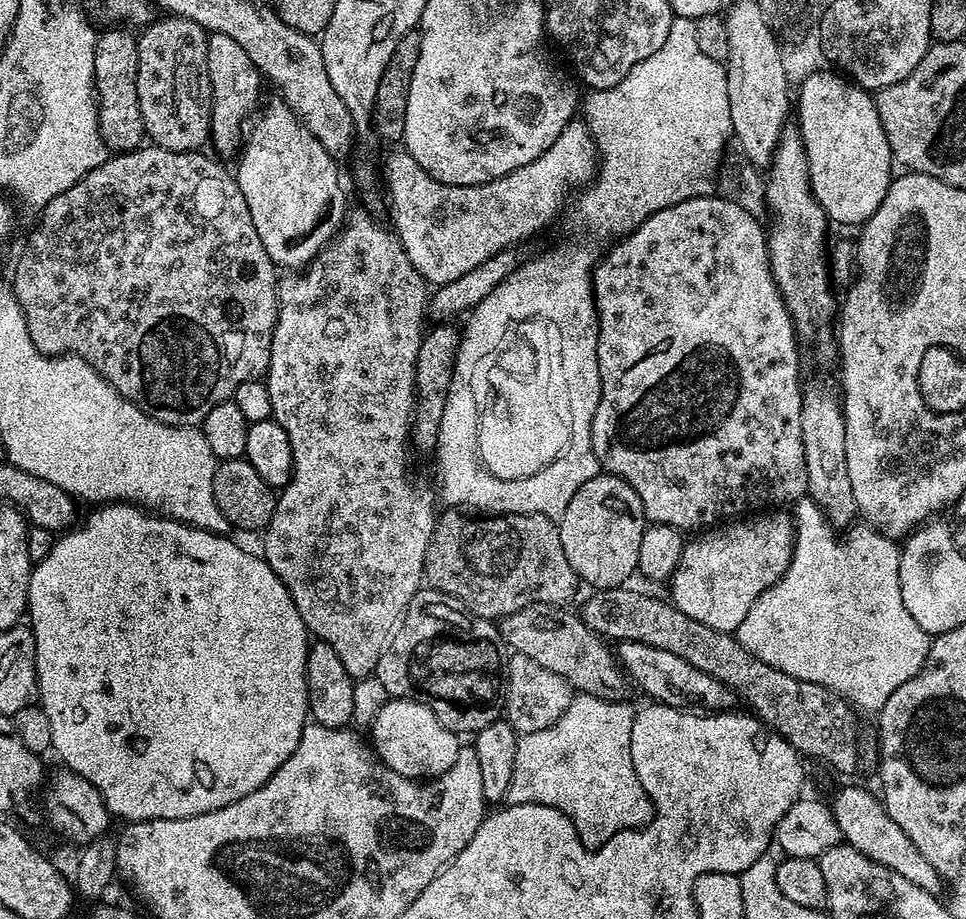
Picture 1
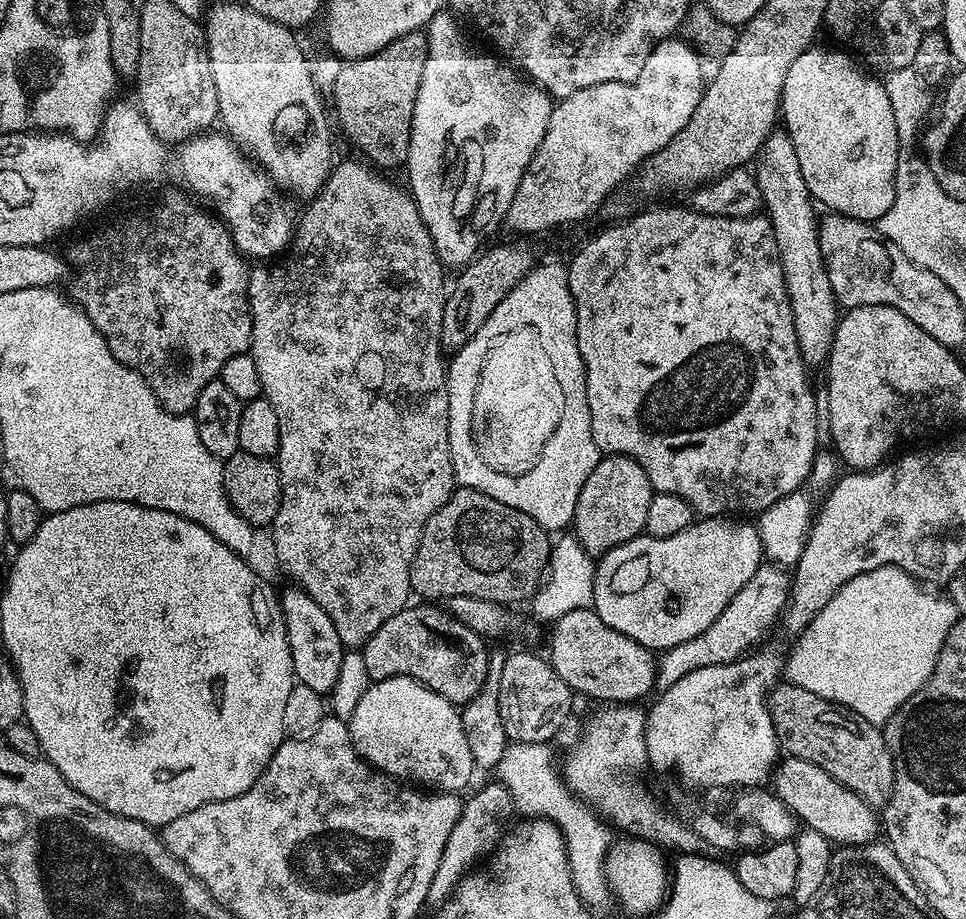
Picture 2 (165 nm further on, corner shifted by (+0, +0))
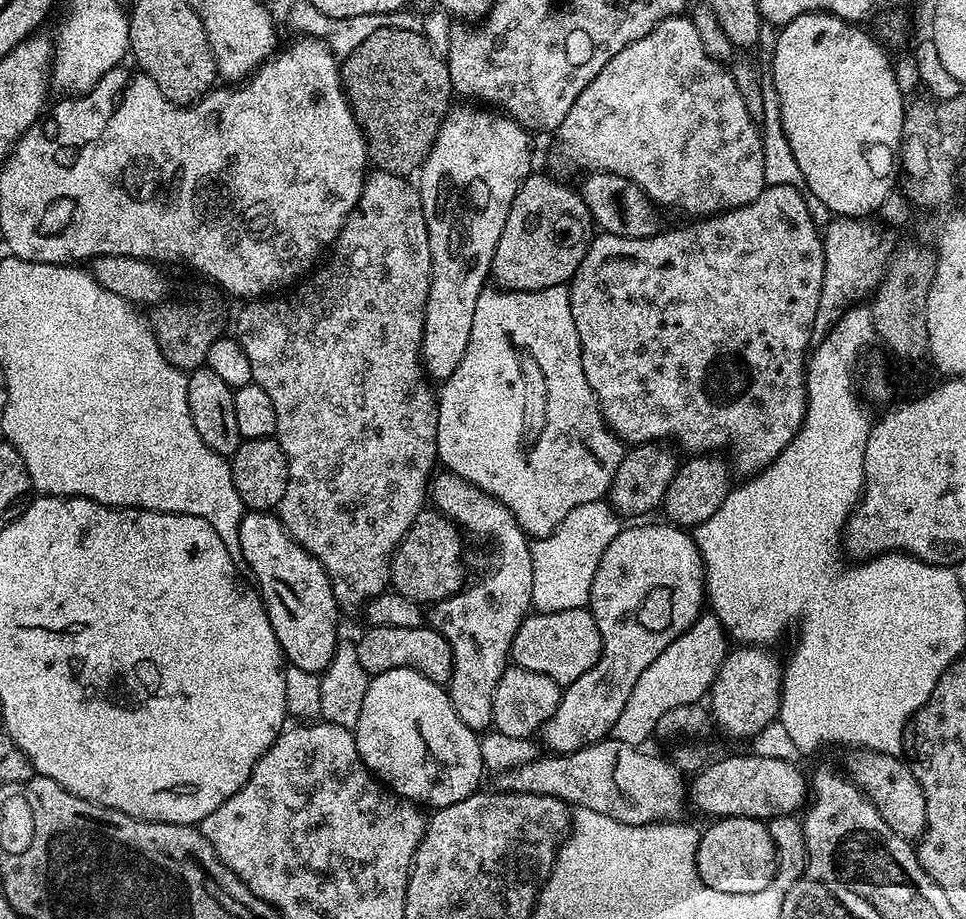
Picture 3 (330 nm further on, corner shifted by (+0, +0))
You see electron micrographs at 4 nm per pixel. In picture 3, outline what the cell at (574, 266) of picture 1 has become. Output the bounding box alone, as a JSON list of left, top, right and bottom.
[436,284,626,538]

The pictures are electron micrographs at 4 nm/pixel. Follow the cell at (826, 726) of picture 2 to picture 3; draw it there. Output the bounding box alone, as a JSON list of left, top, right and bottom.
[847,750,926,837]

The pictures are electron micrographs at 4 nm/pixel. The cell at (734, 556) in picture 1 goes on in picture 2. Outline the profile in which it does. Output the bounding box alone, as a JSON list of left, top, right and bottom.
[592,516,765,650]

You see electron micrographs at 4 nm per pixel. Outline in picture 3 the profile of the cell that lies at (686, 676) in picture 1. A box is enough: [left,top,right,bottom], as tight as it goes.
[510,608,602,686]

